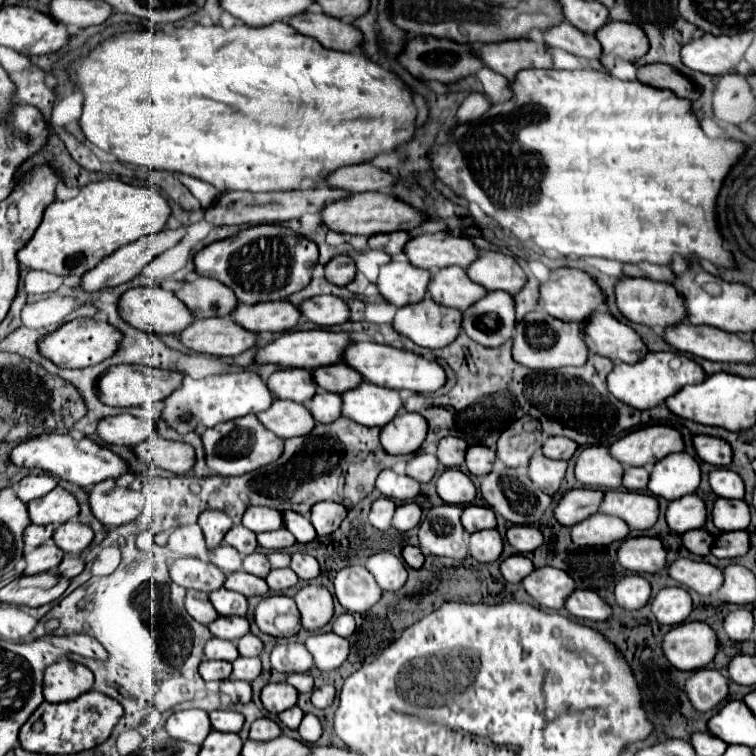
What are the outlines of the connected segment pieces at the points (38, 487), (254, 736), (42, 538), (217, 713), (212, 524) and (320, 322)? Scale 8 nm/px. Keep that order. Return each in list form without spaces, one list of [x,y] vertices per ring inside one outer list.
[[[40,474],[40,476],[26,476],[24,480],[20,480],[18,484],[18,498],[28,504],[36,498],[42,498],[44,494],[48,494],[50,490],[56,488],[56,480],[48,474]]]
[[[260,718],[250,726],[250,740],[272,740],[280,736],[280,726],[270,718]]]
[[[30,524],[24,530],[24,544],[28,548],[38,548],[38,546],[46,544],[52,538],[52,532],[54,532],[54,526],[36,526],[36,524]]]
[[[214,710],[208,714],[212,728],[220,732],[238,732],[244,724],[244,716],[234,710]]]
[[[206,510],[206,512],[200,514],[198,524],[204,532],[206,546],[212,550],[212,548],[222,544],[224,534],[232,528],[232,518],[222,510]]]
[[[314,296],[300,304],[302,316],[316,326],[336,326],[348,320],[348,304],[336,296]]]

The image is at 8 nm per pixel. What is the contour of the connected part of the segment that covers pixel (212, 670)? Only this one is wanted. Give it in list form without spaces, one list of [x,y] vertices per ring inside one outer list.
[[[202,662],[200,664],[200,676],[204,680],[224,680],[232,672],[230,662]]]

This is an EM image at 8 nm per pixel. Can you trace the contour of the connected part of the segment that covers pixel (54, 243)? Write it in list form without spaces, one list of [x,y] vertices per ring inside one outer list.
[[[120,180],[92,182],[80,188],[76,198],[52,202],[44,212],[42,224],[16,256],[18,262],[30,270],[46,270],[58,276],[82,276],[124,244],[158,234],[164,228],[168,214],[168,202],[154,188],[130,186]]]

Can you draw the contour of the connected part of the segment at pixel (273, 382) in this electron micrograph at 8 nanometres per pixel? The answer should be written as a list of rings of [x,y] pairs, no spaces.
[[[300,368],[276,370],[274,374],[270,374],[266,384],[268,384],[268,390],[274,398],[292,400],[298,404],[308,402],[316,394],[316,386],[312,384],[312,376],[308,376],[308,372],[300,372]]]

